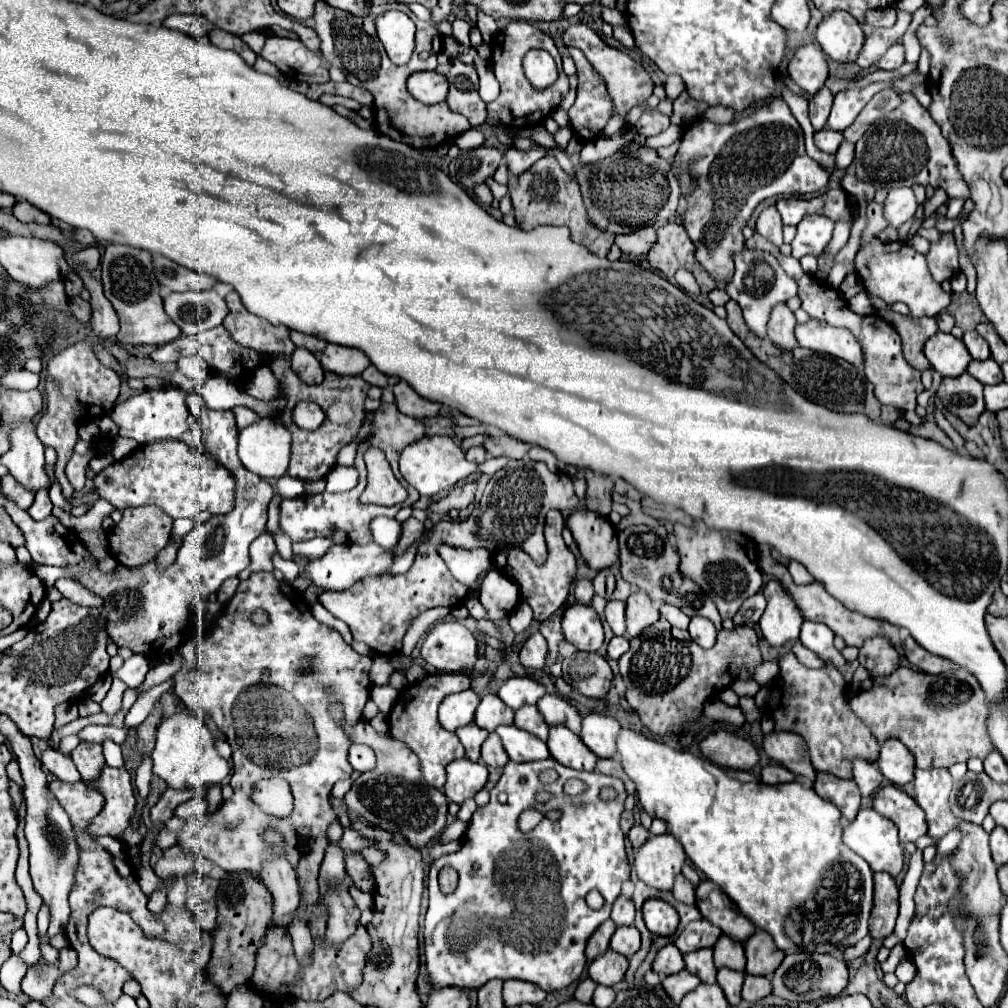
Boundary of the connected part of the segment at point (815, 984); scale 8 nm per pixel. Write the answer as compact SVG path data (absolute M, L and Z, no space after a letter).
M788 954L776 968L772 978L772 992L790 1002L812 1002L818 998L838 996L848 984L848 968L842 960L822 954Z

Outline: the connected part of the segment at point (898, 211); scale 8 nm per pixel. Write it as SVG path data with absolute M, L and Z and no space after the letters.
M894 188L888 192L888 198L884 202L884 216L890 226L898 228L902 222L914 216L916 208L916 196L912 188Z

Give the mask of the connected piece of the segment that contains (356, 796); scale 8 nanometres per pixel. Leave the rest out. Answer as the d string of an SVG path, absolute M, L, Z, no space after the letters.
M338 702L330 706L330 714L350 736L352 744L368 744L378 760L376 768L360 774L360 778L354 780L352 790L344 796L348 810L364 818L370 826L380 826L386 832L402 834L412 848L420 850L430 846L432 840L438 838L446 826L448 806L446 806L446 796L440 790L430 788L422 782L418 756L404 742L394 740L388 734L378 734L366 720L358 720L354 726L346 724L344 712Z

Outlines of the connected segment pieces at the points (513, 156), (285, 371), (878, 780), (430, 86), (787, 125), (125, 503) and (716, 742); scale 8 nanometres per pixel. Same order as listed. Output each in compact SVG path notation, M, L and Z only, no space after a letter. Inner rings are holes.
M508 148L504 158L508 162L508 170L512 176L520 176L526 172L526 168L530 168L536 160L540 160L546 154L546 148L534 148L528 152L516 150L516 148Z
M274 358L270 360L270 370L274 372L282 396L286 400L286 406L278 412L278 420L290 430L292 434L292 456L290 456L290 466L288 466L288 474L300 480L316 480L326 476L334 464L336 464L336 456L340 452L340 448L344 448L360 430L362 420L366 416L364 412L364 400L366 400L366 392L368 392L368 384L366 380L362 380L362 376L338 376L332 372L326 372L324 382L318 386L308 386L300 380L296 380L296 374L290 368L290 360L288 358ZM300 400L310 400L316 402L324 412L326 412L326 422L314 430L314 432L306 432L294 426L292 422L292 408L296 406L296 402Z
M854 758L852 762L854 770L854 782L860 788L862 796L872 796L884 782L884 776L878 772L878 766L864 760L864 758Z
M414 72L408 78L408 92L422 104L436 104L446 100L448 84L438 72Z
M782 98L762 104L752 110L752 116L740 116L730 124L716 124L704 116L694 118L682 134L676 160L692 162L698 184L698 192L694 192L696 204L690 204L690 212L684 212L682 218L690 240L696 244L696 260L720 286L722 280L728 282L734 274L732 256L746 246L742 228L760 202L818 192L830 178L830 174L806 154L802 128Z
M178 440L144 444L124 460L110 464L96 474L94 492L118 510L154 504L170 518L194 518L200 510L212 508L216 508L216 514L226 514L234 508L234 478L230 472Z
M716 730L700 742L702 754L720 768L752 770L760 764L758 750L744 738L734 736L726 730Z

